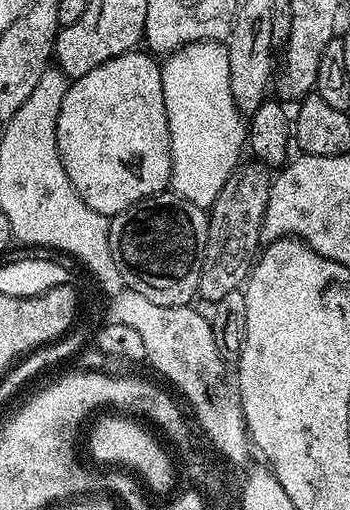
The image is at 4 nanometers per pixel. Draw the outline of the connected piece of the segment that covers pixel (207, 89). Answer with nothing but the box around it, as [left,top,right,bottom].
[162,40,246,210]

